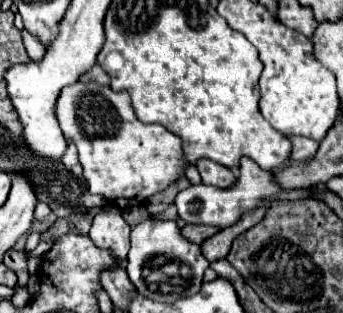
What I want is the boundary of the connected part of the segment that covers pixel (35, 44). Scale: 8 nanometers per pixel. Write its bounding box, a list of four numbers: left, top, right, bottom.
[21,28,45,60]

